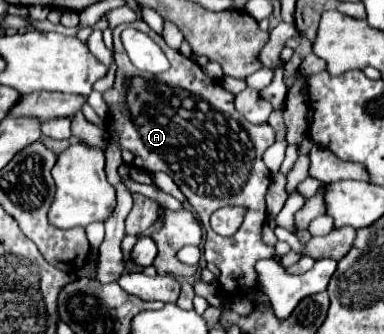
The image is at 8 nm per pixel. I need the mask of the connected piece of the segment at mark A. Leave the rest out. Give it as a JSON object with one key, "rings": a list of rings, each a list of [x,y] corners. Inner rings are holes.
{"rings":[[[143,20],[119,24],[113,28],[117,78],[115,86],[105,92],[105,102],[113,106],[123,162],[145,172],[165,172],[187,196],[195,214],[205,228],[205,260],[221,272],[219,284],[225,296],[247,294],[257,286],[253,264],[261,258],[279,260],[273,246],[261,242],[261,228],[267,220],[265,192],[269,186],[269,170],[263,164],[263,152],[275,142],[275,130],[269,124],[251,124],[235,110],[235,98],[219,80],[209,78],[195,60],[169,48]],[[133,26],[149,34],[165,52],[171,68],[157,76],[145,76],[137,70],[121,44],[123,28]],[[223,206],[249,208],[235,236],[225,238],[211,230],[209,216]]]}

